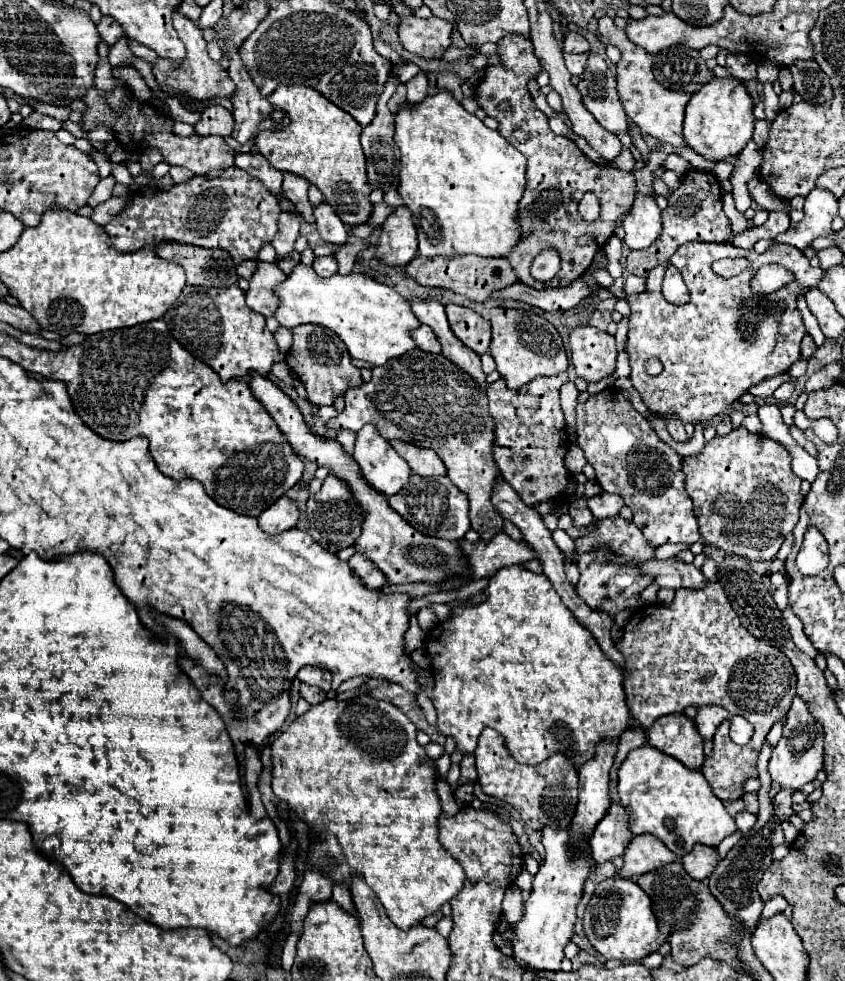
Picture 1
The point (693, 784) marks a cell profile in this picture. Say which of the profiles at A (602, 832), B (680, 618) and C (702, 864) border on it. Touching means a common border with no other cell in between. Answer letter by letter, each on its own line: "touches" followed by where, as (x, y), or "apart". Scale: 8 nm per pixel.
A: touches (627, 816)
B: touches (709, 785)
C: touches (696, 845)

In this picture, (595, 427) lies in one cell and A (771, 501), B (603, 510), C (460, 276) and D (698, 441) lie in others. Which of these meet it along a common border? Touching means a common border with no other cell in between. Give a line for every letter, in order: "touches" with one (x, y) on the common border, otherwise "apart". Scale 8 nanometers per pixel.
A: touches (691, 500)
B: touches (615, 494)
C: apart
D: touches (677, 452)

